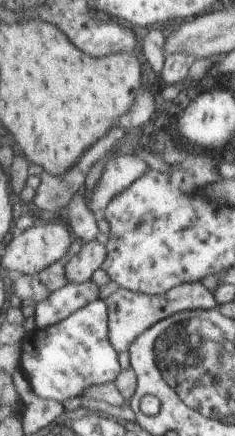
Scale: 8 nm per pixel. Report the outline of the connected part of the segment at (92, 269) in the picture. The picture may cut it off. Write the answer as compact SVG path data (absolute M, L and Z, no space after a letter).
M100 241L85 242L83 248L68 262L67 276L71 282L82 283L102 268L107 258L107 247Z

